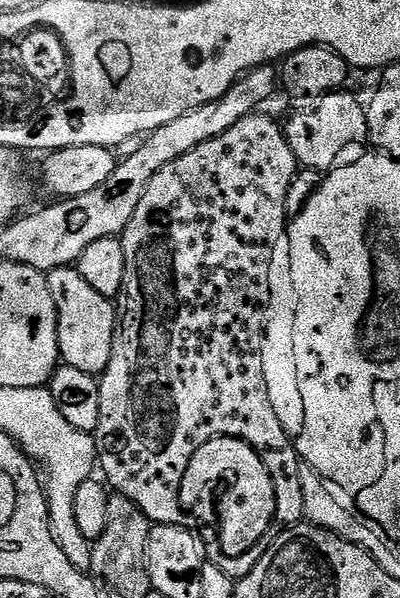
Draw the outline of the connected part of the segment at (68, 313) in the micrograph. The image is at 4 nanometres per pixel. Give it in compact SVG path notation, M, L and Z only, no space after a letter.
M78 267L54 268L46 273L46 278L59 315L59 355L62 363L68 368L85 370L85 374L98 377L109 366L113 354L116 305L97 294L97 290L81 278Z

